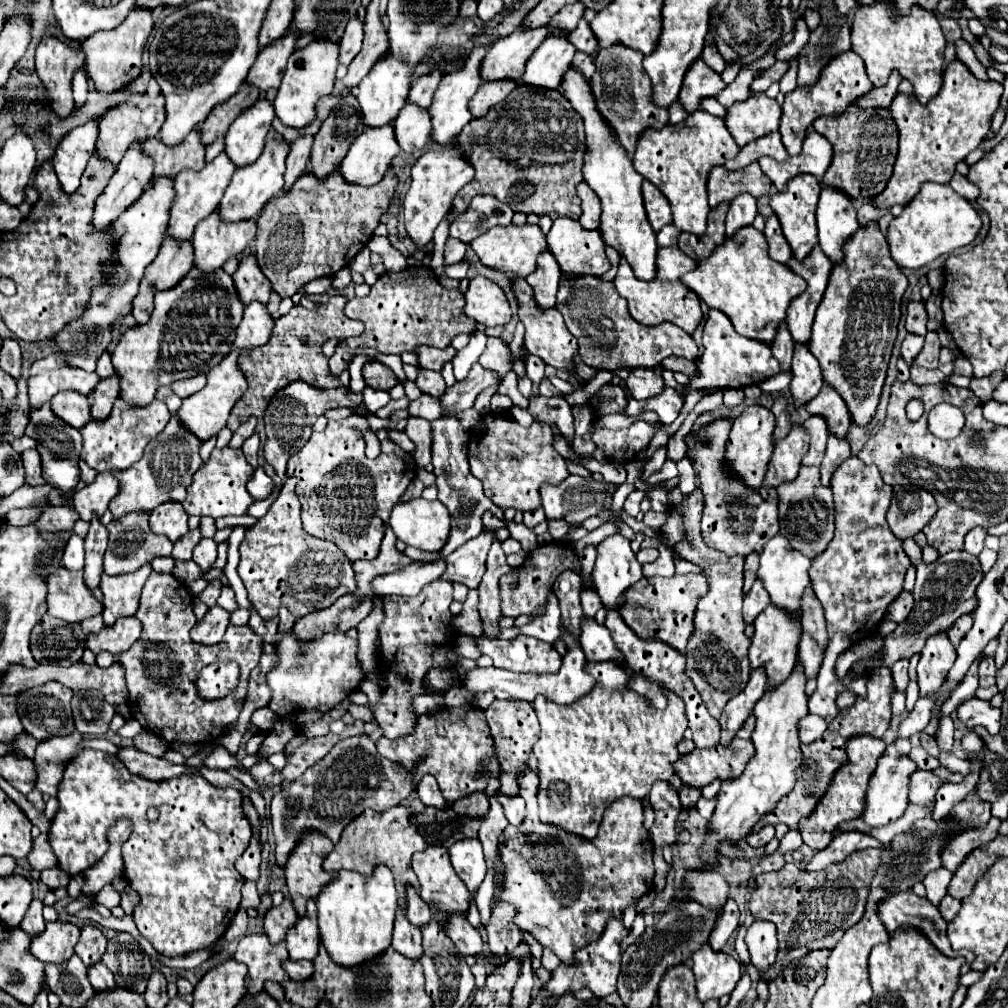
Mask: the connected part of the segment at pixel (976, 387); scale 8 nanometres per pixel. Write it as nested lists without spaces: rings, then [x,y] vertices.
[[[994,371],[992,375],[982,377],[982,379],[972,377],[972,381],[970,381],[968,389],[972,389],[972,391],[978,395],[978,399],[980,399],[982,403],[986,403],[988,399],[992,399],[992,391],[996,389],[996,385],[998,385],[1004,377],[1006,377],[1006,375],[1004,375],[1004,371]]]

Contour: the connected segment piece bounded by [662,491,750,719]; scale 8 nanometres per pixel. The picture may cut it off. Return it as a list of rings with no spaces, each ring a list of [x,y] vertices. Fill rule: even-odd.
[[[692,493],[684,497],[684,501],[676,507],[670,507],[670,517],[662,527],[662,533],[668,537],[670,547],[680,553],[684,559],[700,565],[708,573],[708,595],[698,601],[696,617],[694,617],[694,635],[692,645],[686,653],[686,675],[692,679],[694,687],[698,689],[706,709],[718,719],[724,705],[744,691],[750,679],[750,665],[742,665],[748,659],[750,639],[744,635],[744,621],[742,621],[742,567],[744,557],[728,557],[720,551],[710,549],[702,535],[700,535],[700,519],[704,509],[702,493]]]

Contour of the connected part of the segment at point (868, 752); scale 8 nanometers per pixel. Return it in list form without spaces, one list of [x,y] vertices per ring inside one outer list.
[[[854,737],[848,741],[848,761],[832,779],[830,789],[826,791],[826,795],[822,797],[822,801],[818,803],[818,807],[814,809],[814,813],[808,819],[800,821],[800,833],[804,843],[814,849],[814,851],[822,851],[824,847],[830,845],[832,841],[832,833],[838,829],[840,823],[862,817],[864,807],[866,807],[866,789],[868,789],[868,779],[876,769],[876,763],[880,759],[880,755],[884,755],[886,751],[886,743],[882,739],[874,739],[874,737]]]

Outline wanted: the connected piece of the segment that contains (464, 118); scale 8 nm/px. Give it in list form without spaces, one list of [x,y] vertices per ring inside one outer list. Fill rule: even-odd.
[[[478,47],[478,49],[474,49],[470,53],[470,57],[466,59],[466,63],[458,71],[442,77],[442,81],[440,81],[436,93],[434,93],[432,105],[428,107],[428,113],[432,117],[430,139],[434,139],[436,143],[440,143],[440,145],[450,143],[462,131],[462,127],[470,123],[472,115],[468,113],[468,101],[472,99],[472,95],[476,93],[476,89],[482,85],[482,79],[480,79],[480,63],[482,63],[482,59],[484,59],[484,55],[486,55],[488,49],[490,47]]]

